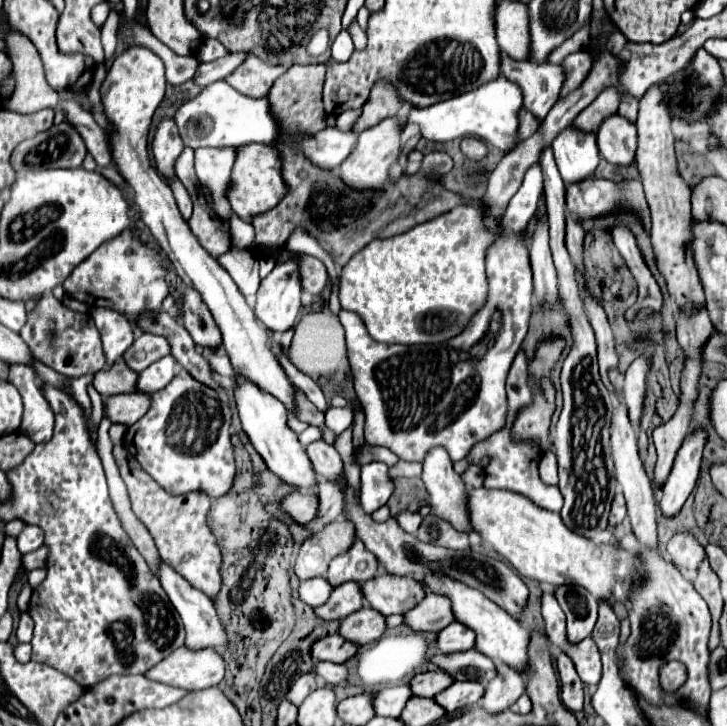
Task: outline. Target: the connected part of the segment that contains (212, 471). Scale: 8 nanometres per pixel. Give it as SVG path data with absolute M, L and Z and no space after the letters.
M177 369L173 381L151 395L151 407L137 423L129 425L123 445L133 453L141 467L169 493L181 495L203 491L211 499L229 493L235 479L235 459L229 439L231 409L219 395L195 381L185 369Z

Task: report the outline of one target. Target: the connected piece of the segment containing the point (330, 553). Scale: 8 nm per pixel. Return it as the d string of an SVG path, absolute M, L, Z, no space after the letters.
M345 519L333 521L333 525L325 525L321 531L307 537L295 561L297 579L307 581L311 577L323 577L331 559L345 553L353 541L353 525Z

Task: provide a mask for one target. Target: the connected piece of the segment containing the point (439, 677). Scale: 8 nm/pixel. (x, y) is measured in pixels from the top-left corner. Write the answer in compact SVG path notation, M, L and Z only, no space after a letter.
M425 671L425 673L413 675L413 679L409 681L409 689L411 689L411 695L415 697L435 697L441 689L449 687L451 683L453 683L453 677L445 677L445 673Z

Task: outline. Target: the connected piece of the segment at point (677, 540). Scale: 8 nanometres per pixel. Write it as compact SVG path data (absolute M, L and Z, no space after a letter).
M677 531L667 543L667 551L679 567L687 567L691 571L695 571L701 563L701 557L705 557L705 549L689 531Z

